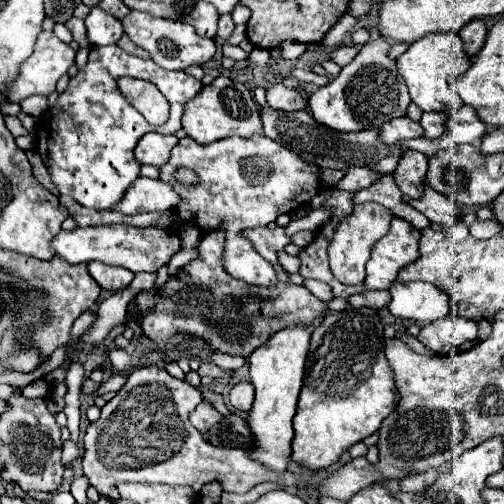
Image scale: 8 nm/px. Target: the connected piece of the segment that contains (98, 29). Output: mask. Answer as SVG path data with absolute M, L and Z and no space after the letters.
M98 6L90 8L90 14L86 16L86 36L92 46L104 46L104 44L116 44L116 40L122 36L122 24L118 18L110 16Z

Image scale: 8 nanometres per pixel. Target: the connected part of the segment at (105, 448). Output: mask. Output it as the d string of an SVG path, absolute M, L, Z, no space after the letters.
M146 366L136 368L128 374L126 384L118 390L118 394L106 402L102 408L102 416L92 422L86 430L84 438L84 460L82 468L84 474L90 478L90 484L98 488L100 494L110 496L112 500L118 500L116 484L118 482L166 482L166 484L190 484L196 492L208 482L222 482L222 488L226 492L238 492L244 494L252 490L260 482L274 482L278 486L300 486L302 482L298 476L290 470L286 472L274 472L266 468L264 464L252 460L244 452L238 450L220 450L216 446L210 446L206 440L202 440L200 432L190 424L188 414L198 404L198 390L190 386L186 380L178 380L170 376L164 368Z

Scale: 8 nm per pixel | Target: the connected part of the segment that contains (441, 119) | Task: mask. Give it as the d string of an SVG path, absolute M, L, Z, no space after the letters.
M430 112L430 114L422 114L420 120L422 128L424 128L424 138L440 138L446 132L446 112Z

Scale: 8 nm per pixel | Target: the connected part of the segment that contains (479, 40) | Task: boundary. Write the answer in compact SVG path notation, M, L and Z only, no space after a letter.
M472 20L470 24L466 24L466 28L462 28L462 32L458 32L458 36L464 40L466 52L470 52L470 56L476 56L486 42L488 28L482 20Z

